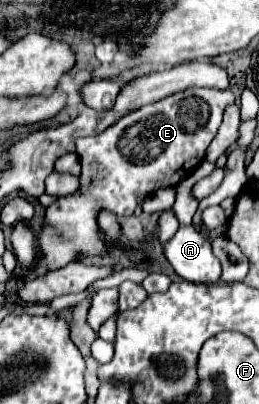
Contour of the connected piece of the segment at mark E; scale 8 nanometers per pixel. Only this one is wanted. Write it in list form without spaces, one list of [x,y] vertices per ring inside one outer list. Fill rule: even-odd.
[[[193,87],[121,117],[95,137],[81,137],[77,141],[77,155],[83,165],[81,187],[77,193],[61,197],[47,207],[45,227],[39,233],[39,263],[23,279],[31,281],[79,257],[103,255],[107,243],[97,227],[99,211],[109,209],[119,217],[133,215],[137,199],[145,199],[163,185],[177,185],[181,177],[191,175],[203,161],[225,109],[233,103],[235,95],[231,89]]]

